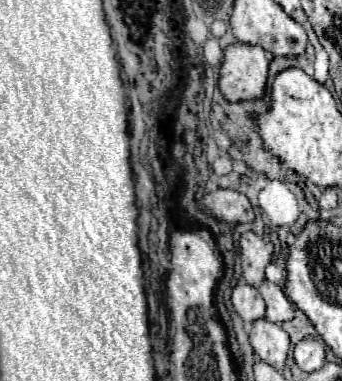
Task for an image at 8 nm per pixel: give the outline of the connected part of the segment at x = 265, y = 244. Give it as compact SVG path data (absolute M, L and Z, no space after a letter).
M247 231L239 239L241 247L241 263L243 263L243 277L249 285L259 287L265 281L265 267L275 259L273 243L257 235L255 231Z

